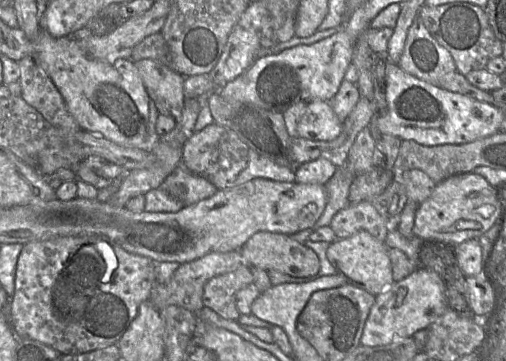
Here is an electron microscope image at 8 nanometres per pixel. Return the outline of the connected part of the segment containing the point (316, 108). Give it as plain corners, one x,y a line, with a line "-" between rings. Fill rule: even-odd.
314,100
307,103
297,123
297,134
299,138
331,141
338,137
342,125
329,101

